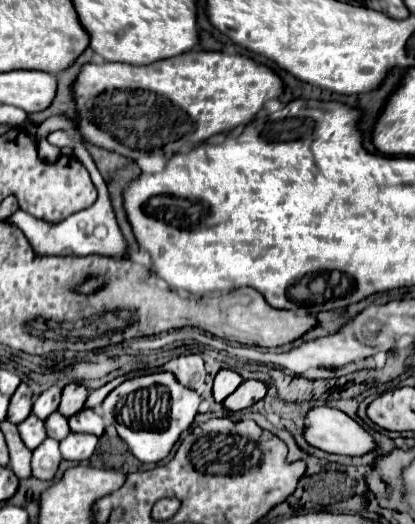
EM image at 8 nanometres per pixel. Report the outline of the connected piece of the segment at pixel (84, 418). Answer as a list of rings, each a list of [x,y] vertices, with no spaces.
[[[84,408],[82,412],[78,412],[78,416],[72,416],[68,420],[70,420],[72,432],[86,432],[86,434],[94,434],[94,436],[102,436],[104,434],[102,418],[90,408]]]

